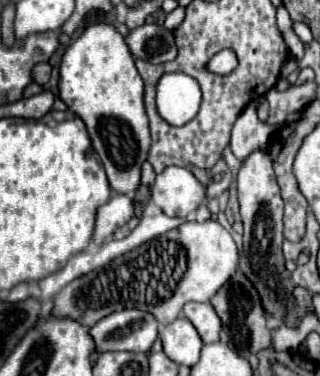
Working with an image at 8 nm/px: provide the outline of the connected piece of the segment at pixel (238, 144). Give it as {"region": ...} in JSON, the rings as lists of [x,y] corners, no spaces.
{"region":[[[251,102],[237,118],[232,128],[230,148],[238,160],[244,160],[244,154],[250,154],[256,148],[266,150],[270,136],[278,130],[278,126],[260,122],[256,113],[255,104]]]}

